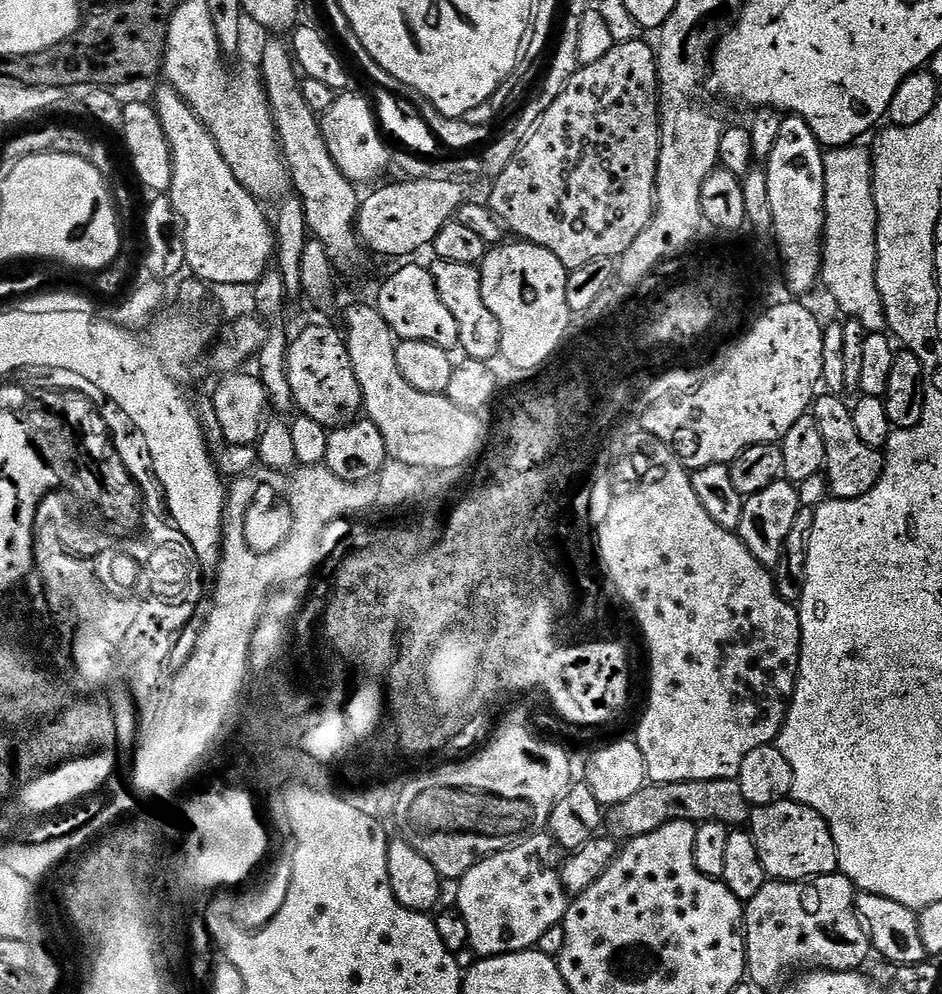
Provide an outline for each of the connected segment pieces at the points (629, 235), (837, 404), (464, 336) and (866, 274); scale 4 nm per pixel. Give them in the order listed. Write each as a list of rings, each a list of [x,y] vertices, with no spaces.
[[[641,38],[621,44],[615,43],[606,56],[599,58],[598,62],[580,66],[573,77],[566,82],[565,88],[558,94],[558,98],[550,103],[550,108],[538,118],[537,124],[522,142],[517,153],[510,159],[509,165],[495,177],[492,193],[486,199],[492,215],[507,231],[509,228],[513,232],[513,237],[519,238],[521,241],[528,241],[534,246],[545,247],[569,270],[578,266],[586,266],[586,262],[594,262],[598,258],[615,261],[622,254],[626,254],[626,250],[630,250],[634,238],[638,238],[638,234],[642,234],[642,230],[646,230],[652,212],[656,208],[656,171],[658,170],[658,150],[660,149],[660,105],[656,79],[657,49],[653,45],[651,48],[646,40]]]
[[[836,394],[817,395],[810,414],[818,422],[818,430],[822,430],[822,443],[826,446],[824,472],[827,491],[835,499],[849,500],[866,494],[879,482],[880,476],[884,473],[884,458],[881,449],[866,446],[866,442],[858,438],[851,407],[847,403],[844,405],[840,399]]]
[[[433,259],[430,267],[434,286],[438,286],[438,295],[446,305],[446,310],[458,322],[458,338],[460,339],[459,351],[467,359],[492,362],[500,356],[500,334],[498,320],[491,314],[489,308],[482,300],[482,278],[480,269],[475,264],[462,262],[446,262]]]
[[[866,147],[830,148],[824,153],[826,194],[824,195],[824,243],[822,245],[822,284],[828,287],[832,300],[845,312],[845,317],[857,320],[865,333],[884,332],[888,319],[876,285],[876,231],[878,210],[872,189],[872,153]]]

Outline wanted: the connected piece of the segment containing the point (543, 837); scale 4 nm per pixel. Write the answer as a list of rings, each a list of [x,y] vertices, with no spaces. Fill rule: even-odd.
[[[547,831],[538,832],[529,840],[515,844],[501,852],[483,857],[466,874],[461,876],[456,888],[456,908],[464,919],[468,940],[477,957],[505,956],[507,952],[526,952],[535,949],[546,930],[557,927],[568,910],[570,897],[564,891],[559,870],[562,863],[562,849]]]

